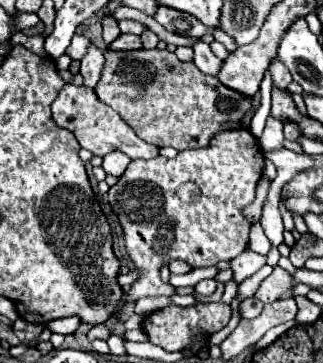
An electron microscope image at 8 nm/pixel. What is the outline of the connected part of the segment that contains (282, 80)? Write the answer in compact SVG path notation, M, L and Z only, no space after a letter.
M273 61L273 63L271 63L271 67L269 67L269 73L271 73L271 79L273 79L273 83L275 83L277 87L281 87L281 89L287 89L287 85L293 81L293 79L291 79L291 73L289 73L289 69L287 69L285 65L281 65L279 61Z

